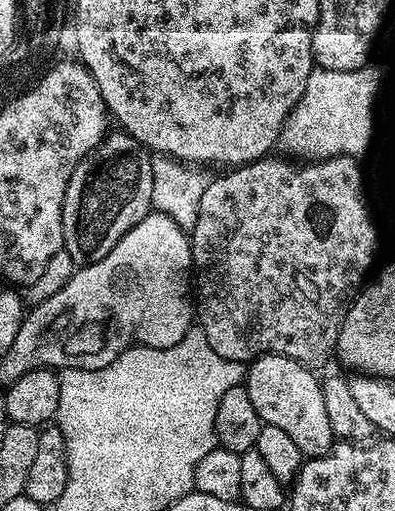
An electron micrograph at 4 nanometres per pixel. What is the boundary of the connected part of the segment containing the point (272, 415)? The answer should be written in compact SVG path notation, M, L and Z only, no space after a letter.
M261 354L244 370L248 400L252 400L252 408L256 408L262 423L280 428L306 458L324 456L336 441L332 424L328 424L328 412L324 412L322 384L319 375L314 374L317 373L303 362L275 354Z

